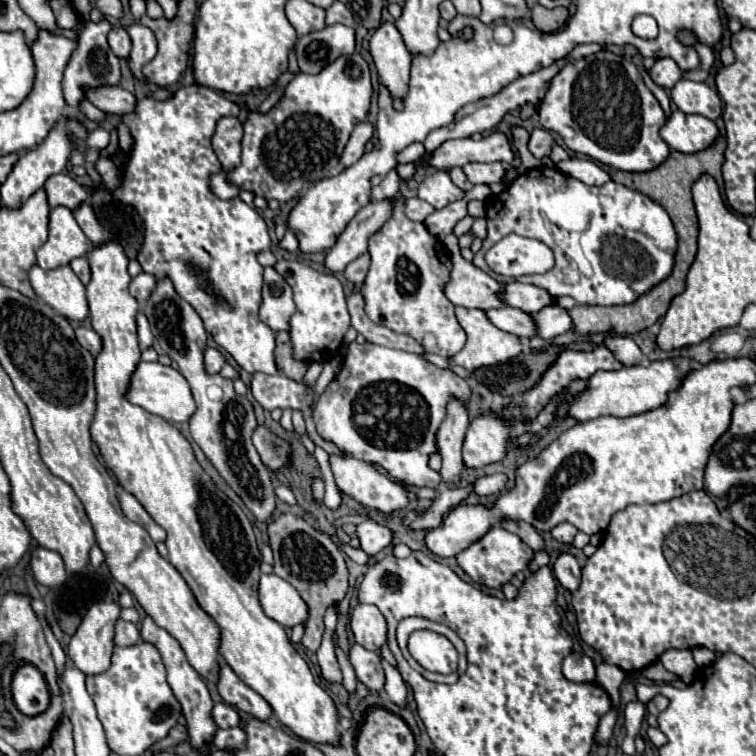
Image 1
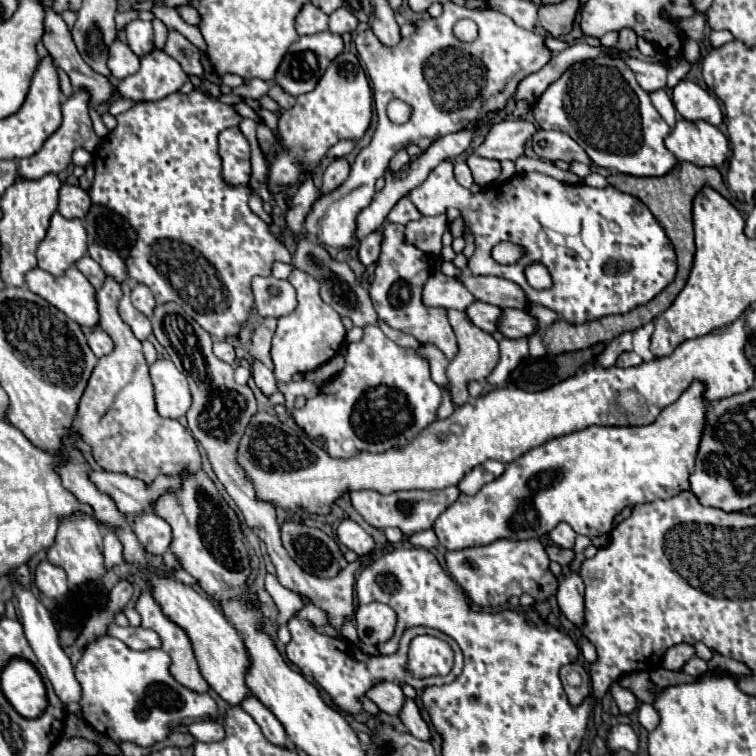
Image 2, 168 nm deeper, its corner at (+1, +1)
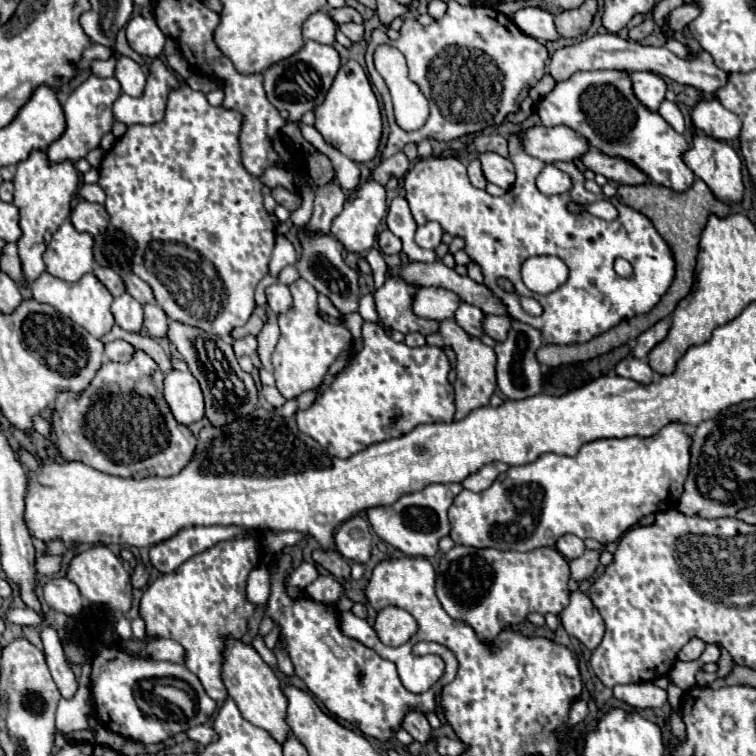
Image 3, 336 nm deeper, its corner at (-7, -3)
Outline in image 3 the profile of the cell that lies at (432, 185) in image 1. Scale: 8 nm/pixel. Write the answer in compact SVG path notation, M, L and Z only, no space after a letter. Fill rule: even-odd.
M522 130L508 136L510 158L514 160L516 168L516 184L498 198L470 184L466 164L462 160L440 160L432 156L428 160L416 162L404 178L406 200L410 204L414 222L422 226L434 220L450 236L462 238L464 252L480 266L486 288L492 288L492 292L500 296L512 318L540 330L546 344L582 344L600 336L602 332L608 332L626 318L650 312L674 280L672 252L652 222L644 214L620 204L616 198L610 200L618 210L618 218L614 222L606 222L588 212L570 212L568 202L588 206L598 200L596 194L584 188L584 174L572 162L554 164L572 178L572 190L560 196L544 196L536 188L536 176L542 172L542 160L536 160L524 152L522 138ZM546 254L558 256L568 266L570 276L558 290L540 296L524 286L520 278L520 266L530 256ZM618 256L632 264L632 278L620 278L614 272L612 264ZM500 276L512 280L516 294L504 292L496 286L496 278ZM518 296L536 298L542 304L544 314L538 318L526 314L518 302Z

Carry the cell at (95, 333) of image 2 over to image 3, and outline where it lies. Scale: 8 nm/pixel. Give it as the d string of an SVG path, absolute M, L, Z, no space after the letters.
M114 340L110 344L106 344L106 356L114 362L128 362L132 360L136 348L132 344L128 344L126 340Z

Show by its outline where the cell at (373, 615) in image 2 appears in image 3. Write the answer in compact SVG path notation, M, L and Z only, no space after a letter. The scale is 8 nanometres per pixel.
M392 606L392 608L384 608L378 612L374 628L378 632L378 638L386 646L400 646L416 634L418 622L410 612Z

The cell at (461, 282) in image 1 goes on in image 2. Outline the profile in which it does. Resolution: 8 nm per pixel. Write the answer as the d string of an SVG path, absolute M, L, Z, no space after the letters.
M434 272L422 292L426 306L442 306L454 310L466 310L472 304L472 294L464 284L460 284L458 276L444 276L442 272Z

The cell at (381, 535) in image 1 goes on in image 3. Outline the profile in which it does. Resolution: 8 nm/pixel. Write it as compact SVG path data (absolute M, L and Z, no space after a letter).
M352 516L350 520L346 520L334 534L334 540L336 540L336 552L340 556L360 564L366 564L370 560L372 538L368 522L362 516Z

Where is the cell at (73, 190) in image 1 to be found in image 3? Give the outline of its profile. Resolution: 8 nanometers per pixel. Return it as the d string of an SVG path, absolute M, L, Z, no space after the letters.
M82 200L74 208L70 220L72 220L72 224L74 224L74 228L78 232L88 232L88 234L96 236L96 234L102 234L106 230L106 226L110 222L110 216L108 216L108 212L100 204Z

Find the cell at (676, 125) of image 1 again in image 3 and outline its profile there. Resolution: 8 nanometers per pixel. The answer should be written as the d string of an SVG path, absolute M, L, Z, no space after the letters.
M694 136L692 148L684 154L684 162L700 180L704 180L708 184L708 188L720 202L726 202L726 204L742 202L742 198L744 198L742 160L732 146L728 146L726 142L714 140L710 136Z

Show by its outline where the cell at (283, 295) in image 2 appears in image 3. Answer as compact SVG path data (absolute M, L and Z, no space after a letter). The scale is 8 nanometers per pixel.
M278 282L266 288L266 300L268 300L268 306L270 306L276 314L288 312L288 310L292 308L292 294L290 294L288 286L278 284Z

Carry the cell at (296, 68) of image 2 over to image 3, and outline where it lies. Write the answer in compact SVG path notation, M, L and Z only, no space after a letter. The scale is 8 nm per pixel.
M306 40L304 48L290 58L280 60L278 64L264 70L264 90L272 106L278 110L286 110L290 120L296 122L304 112L318 108L324 102L328 88L334 82L334 76L340 66L340 56L334 46L326 46L314 40Z

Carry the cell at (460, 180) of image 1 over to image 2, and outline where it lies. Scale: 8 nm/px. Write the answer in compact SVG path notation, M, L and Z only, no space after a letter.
M456 162L456 164L454 164L454 176L456 176L456 180L458 180L464 188L470 188L470 186L474 184L472 174L470 174L470 168L468 168L466 162Z

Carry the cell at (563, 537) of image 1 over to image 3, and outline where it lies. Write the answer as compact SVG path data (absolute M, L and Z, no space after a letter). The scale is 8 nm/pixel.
M572 534L562 536L562 538L556 542L556 548L558 548L558 552L560 552L566 560L574 560L576 556L582 556L584 550L586 550L584 542L582 542L578 536L572 536Z

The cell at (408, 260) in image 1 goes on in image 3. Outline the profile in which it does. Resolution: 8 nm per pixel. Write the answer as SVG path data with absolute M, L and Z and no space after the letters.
M386 278L386 282L374 292L376 310L380 322L402 334L420 332L424 336L438 330L438 322L420 318L412 312L412 296L416 288L400 278Z

